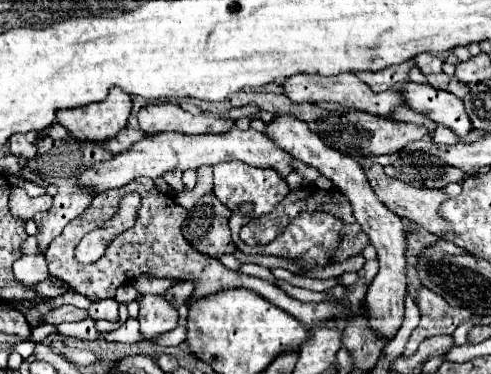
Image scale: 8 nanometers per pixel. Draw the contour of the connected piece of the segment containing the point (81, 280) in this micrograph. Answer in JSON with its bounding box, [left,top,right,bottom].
[46,177,344,327]

